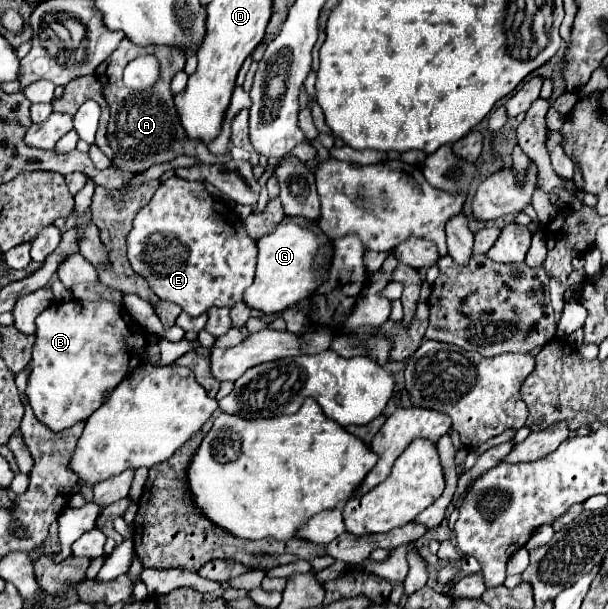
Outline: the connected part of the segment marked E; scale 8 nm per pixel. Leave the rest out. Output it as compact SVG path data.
M171 177L167 179L165 183L161 183L161 187L155 191L151 203L147 203L147 207L143 207L143 211L139 211L139 215L135 217L135 223L133 223L133 229L131 233L127 235L127 257L129 257L129 263L131 267L147 279L151 291L161 297L163 301L171 301L171 303L177 303L185 313L193 315L193 317L199 317L201 313L207 313L211 307L233 307L235 303L243 301L243 291L253 283L253 275L255 275L255 263L257 263L257 245L255 241L249 239L242 222L233 215L233 213L221 213L217 211L215 207L215 199L207 193L205 185L201 181L187 181L187 179L181 179L181 177Z

